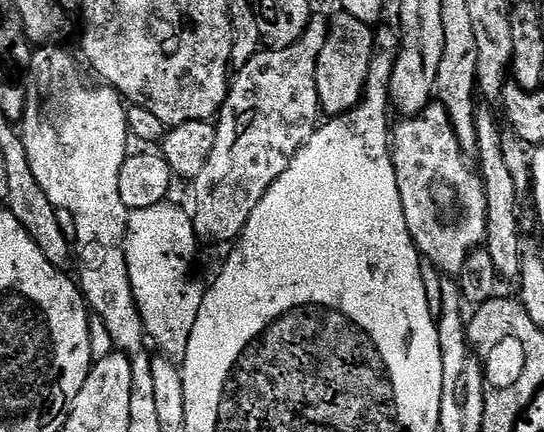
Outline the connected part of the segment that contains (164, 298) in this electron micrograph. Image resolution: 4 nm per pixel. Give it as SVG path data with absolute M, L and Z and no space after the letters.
M173 201L160 205L152 205L152 209L140 209L129 212L126 221L126 264L128 265L128 281L134 290L134 304L142 318L143 328L161 354L171 363L181 365L188 353L188 341L192 337L192 325L196 325L196 317L200 317L203 288L197 287L190 280L190 262L198 251L200 240L194 232L194 221L189 210L177 207Z

